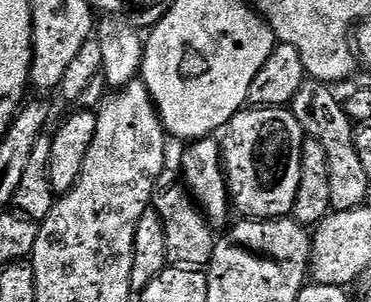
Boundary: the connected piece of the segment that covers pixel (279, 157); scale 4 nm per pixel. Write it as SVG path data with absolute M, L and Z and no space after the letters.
M260 106L257 108L243 108L238 111L236 116L232 116L229 126L225 127L226 142L224 138L224 162L228 167L228 184L232 189L236 206L243 210L243 215L249 216L254 220L263 218L284 218L293 215L294 207L298 204L298 199L302 192L302 184L304 181L304 171L306 168L306 152L308 149L308 134L304 129L303 123L299 122L294 115L293 109L279 108L276 106Z

